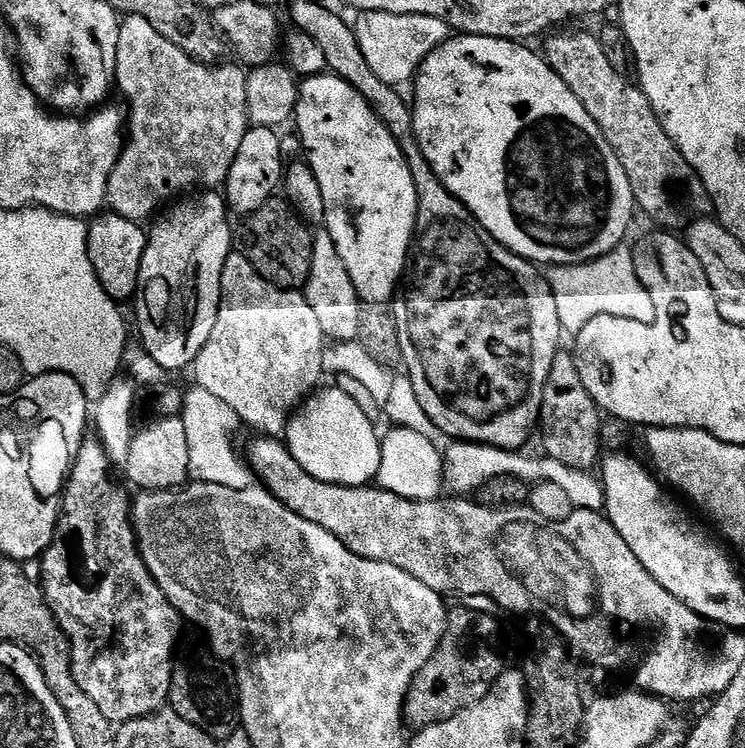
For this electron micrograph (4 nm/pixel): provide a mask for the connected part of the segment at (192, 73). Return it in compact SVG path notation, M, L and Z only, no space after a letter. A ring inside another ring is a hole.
M125 15L120 21L120 33L118 34L118 62L116 63L116 78L114 81L118 92L128 99L128 108L126 107L126 143L120 153L118 162L110 174L108 183L107 203L112 204L111 211L117 216L125 216L128 220L144 222L144 219L159 206L163 200L171 201L189 190L216 190L221 186L227 185L230 166L238 154L238 146L242 146L242 138L248 133L250 127L247 112L247 80L249 73L243 67L235 68L229 62L221 62L215 66L210 64L200 64L199 61L187 56L173 42L164 38L157 32L146 20L138 16Z

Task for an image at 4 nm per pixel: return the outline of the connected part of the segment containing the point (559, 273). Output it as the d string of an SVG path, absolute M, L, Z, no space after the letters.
M621 246L597 260L556 266L549 272L552 273L547 273L546 279L556 295L560 327L565 333L580 332L586 322L599 316L613 316L636 326L647 326L656 320L654 298L650 298L636 276L631 247Z

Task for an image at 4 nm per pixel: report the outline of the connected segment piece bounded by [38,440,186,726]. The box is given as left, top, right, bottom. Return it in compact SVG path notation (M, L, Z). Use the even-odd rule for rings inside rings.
M88 440L74 452L71 469L66 477L62 500L68 503L68 520L64 520L64 536L56 552L45 550L48 564L38 564L39 575L48 572L48 586L44 599L52 607L56 625L68 640L68 653L72 655L74 682L82 686L82 694L98 705L113 726L153 716L168 704L172 685L172 670L177 663L176 643L180 631L186 627L180 611L166 598L158 586L148 564L141 556L132 527L132 506L127 496L112 481L110 457L99 440ZM80 544L84 544L84 560L80 560Z

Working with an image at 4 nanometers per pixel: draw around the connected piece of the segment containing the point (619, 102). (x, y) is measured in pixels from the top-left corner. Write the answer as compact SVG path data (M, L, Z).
M563 32L543 41L542 55L558 78L578 94L578 102L586 106L590 118L598 122L606 142L622 162L626 178L630 178L637 209L664 230L684 230L692 221L707 217L713 211L707 186L660 125L644 89L620 77L607 50L590 33Z

